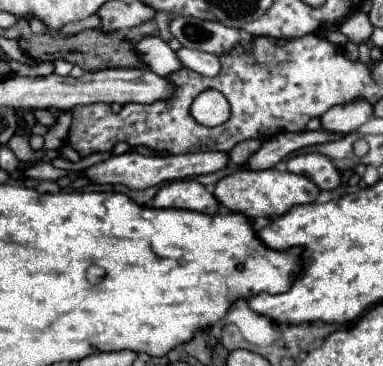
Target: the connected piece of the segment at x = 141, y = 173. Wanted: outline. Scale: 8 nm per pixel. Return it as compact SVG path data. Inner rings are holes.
M128 152L120 156L110 156L108 160L94 164L82 172L84 178L88 178L94 184L124 184L134 190L144 190L150 186L156 186L160 182L168 180L182 180L190 176L200 176L200 174L210 174L216 170L222 170L230 162L228 152L198 152L198 154L178 154L178 156L142 156L138 152Z

